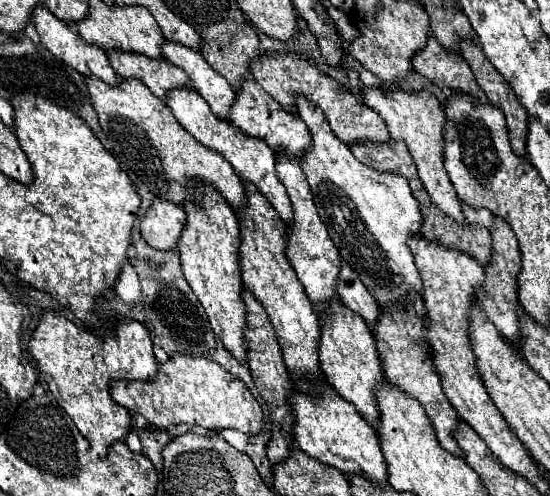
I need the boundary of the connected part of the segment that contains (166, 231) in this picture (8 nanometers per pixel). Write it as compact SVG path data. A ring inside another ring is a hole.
M155 201L145 217L139 221L141 237L155 249L169 251L175 249L177 237L185 227L185 211L181 205L171 201Z

